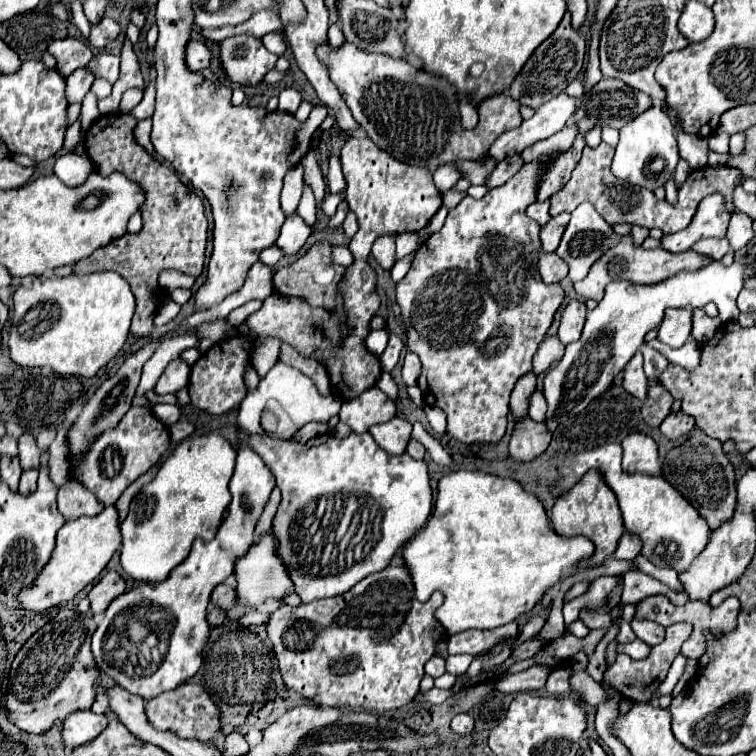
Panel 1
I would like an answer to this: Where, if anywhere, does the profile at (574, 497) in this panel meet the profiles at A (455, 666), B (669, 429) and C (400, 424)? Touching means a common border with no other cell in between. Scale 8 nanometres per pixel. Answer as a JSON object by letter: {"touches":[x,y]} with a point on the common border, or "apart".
{"A":"apart","B":"apart","C":"apart"}

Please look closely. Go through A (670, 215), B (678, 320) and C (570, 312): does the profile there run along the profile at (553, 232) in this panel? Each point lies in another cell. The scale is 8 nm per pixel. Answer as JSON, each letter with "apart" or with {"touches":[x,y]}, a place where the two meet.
{"A":{"touches":[560,213]},"B":"apart","C":"apart"}

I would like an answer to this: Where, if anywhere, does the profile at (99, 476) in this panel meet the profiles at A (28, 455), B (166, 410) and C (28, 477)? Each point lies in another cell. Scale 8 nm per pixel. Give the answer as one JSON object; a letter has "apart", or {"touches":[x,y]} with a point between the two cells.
{"A":"apart","B":{"touches":[158,418]},"C":"apart"}

